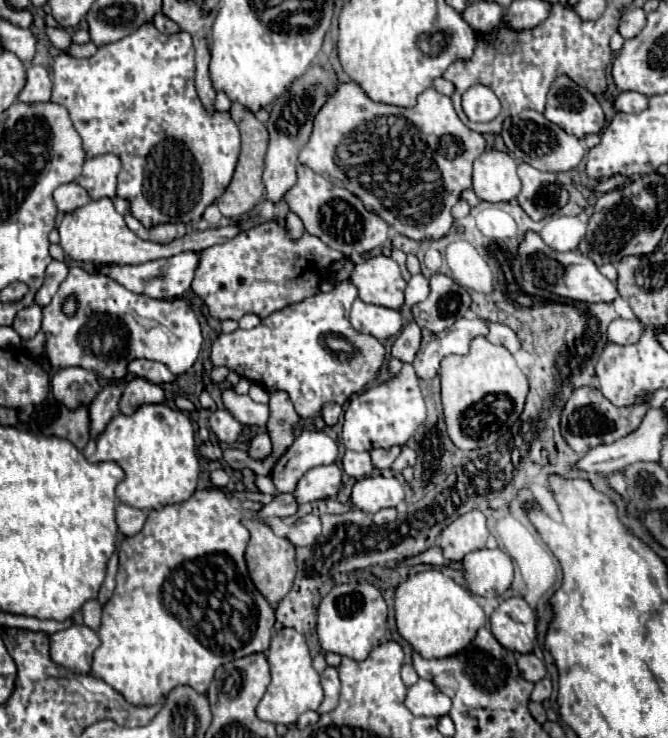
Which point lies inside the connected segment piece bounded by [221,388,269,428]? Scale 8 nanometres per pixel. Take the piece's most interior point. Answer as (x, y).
(243, 408)

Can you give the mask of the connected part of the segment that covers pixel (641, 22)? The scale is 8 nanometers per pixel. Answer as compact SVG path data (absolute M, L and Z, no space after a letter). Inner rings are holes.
M629 8L629 10L625 10L623 16L621 16L621 24L619 24L621 36L625 40L631 38L631 36L637 36L643 30L643 26L645 26L645 18L647 16L645 16L643 8Z

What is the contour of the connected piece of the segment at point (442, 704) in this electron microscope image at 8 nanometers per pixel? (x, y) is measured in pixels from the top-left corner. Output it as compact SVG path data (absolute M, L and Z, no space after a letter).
M419 680L417 684L407 688L405 706L415 716L445 716L451 708L451 700L447 694L443 694L433 682Z

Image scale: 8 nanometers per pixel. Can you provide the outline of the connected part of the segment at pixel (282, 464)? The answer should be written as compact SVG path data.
M307 430L295 438L283 458L275 464L275 476L271 470L271 478L279 492L293 492L299 476L309 468L333 464L337 458L337 442L329 438L325 432Z

